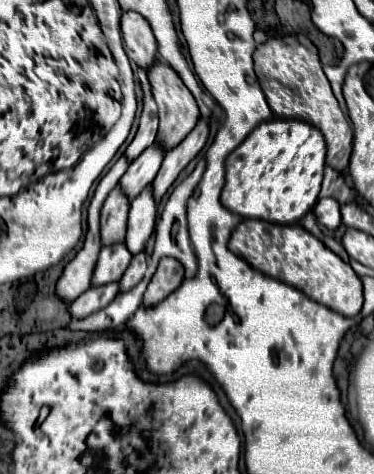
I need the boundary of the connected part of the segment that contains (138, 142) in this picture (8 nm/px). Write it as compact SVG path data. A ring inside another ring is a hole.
M137 70L139 72L139 82L141 82L141 88L143 88L143 112L141 112L141 118L139 118L139 130L133 138L133 142L127 146L125 150L125 156L131 160L135 160L155 138L157 138L157 104L151 96L151 90L149 90L149 82L147 82L147 74L145 70Z

